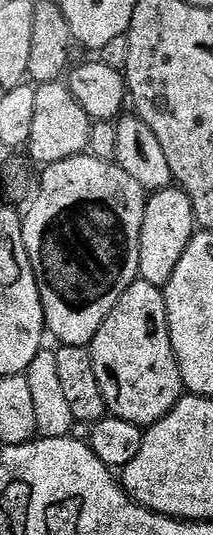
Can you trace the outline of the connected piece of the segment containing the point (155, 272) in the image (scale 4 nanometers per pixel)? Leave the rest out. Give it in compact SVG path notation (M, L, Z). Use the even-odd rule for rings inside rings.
M172 186L150 193L145 206L145 222L141 222L139 279L166 289L169 278L173 278L173 270L177 270L177 262L181 262L181 254L185 254L185 246L189 246L196 231L193 208L182 188Z

